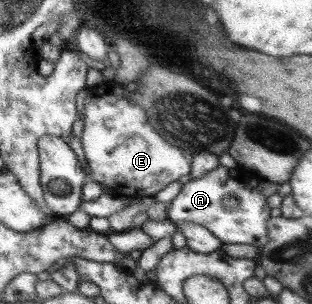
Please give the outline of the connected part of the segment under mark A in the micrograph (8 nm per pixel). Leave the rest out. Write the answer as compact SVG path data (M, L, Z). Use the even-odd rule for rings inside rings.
M218 165L215 169L204 173L197 179L189 180L181 186L180 191L169 202L166 219L175 227L183 222L202 225L210 231L221 244L251 245L256 248L267 243L267 220L270 218L269 206L261 195L264 182L253 177L252 180L244 178L243 172L238 168L225 168ZM232 195L236 204L231 209L221 205L222 197Z

